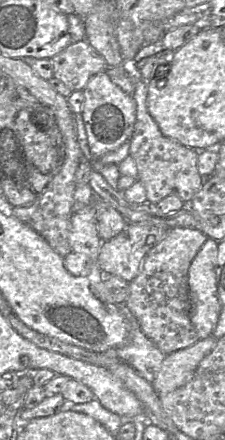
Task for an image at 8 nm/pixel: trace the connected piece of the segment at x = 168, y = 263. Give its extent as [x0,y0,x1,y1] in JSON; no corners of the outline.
[126,228,207,355]

